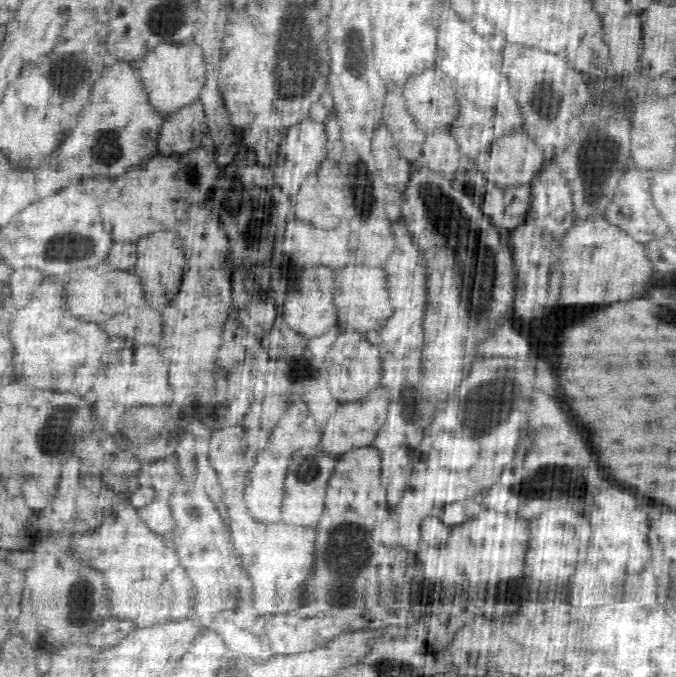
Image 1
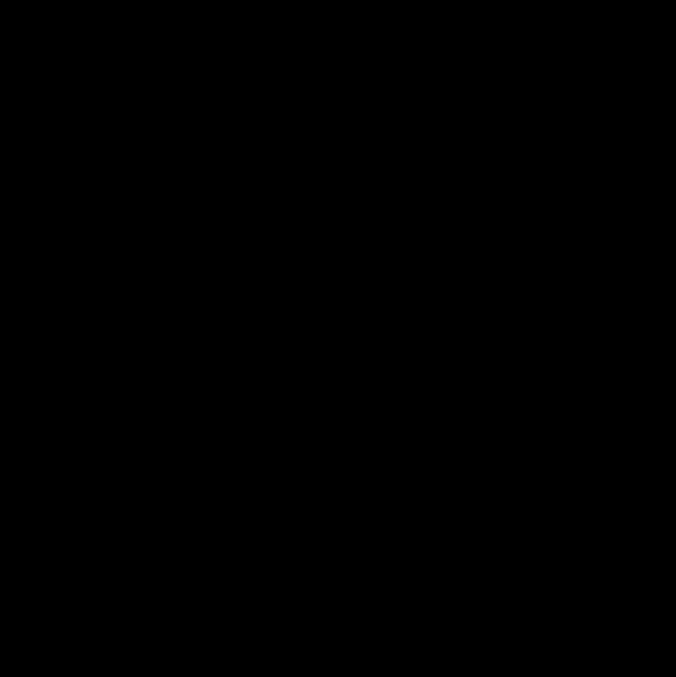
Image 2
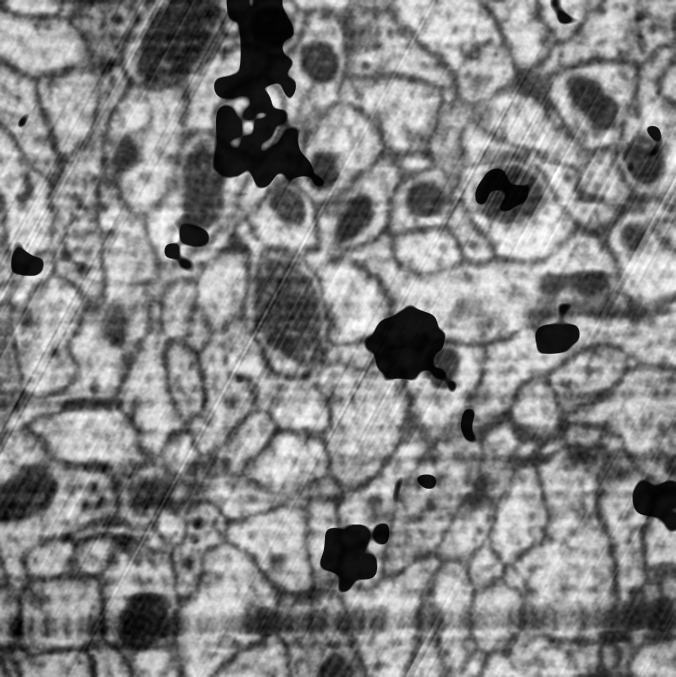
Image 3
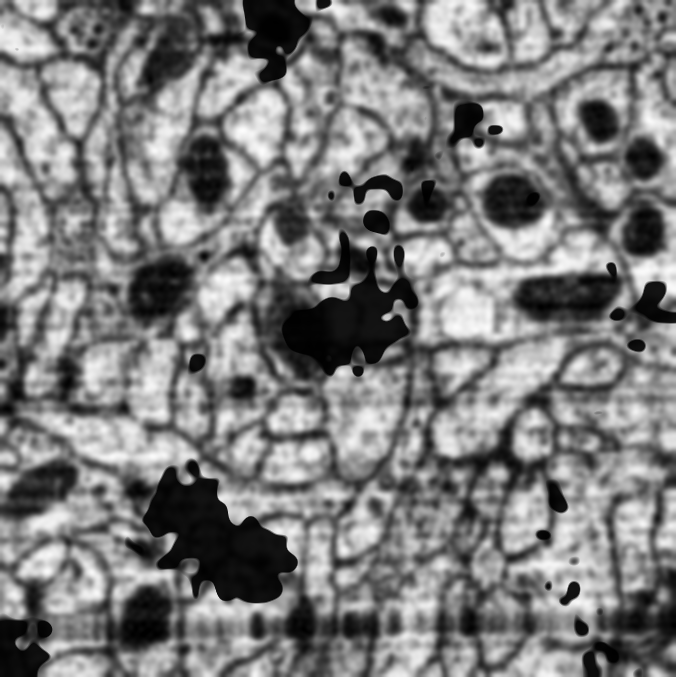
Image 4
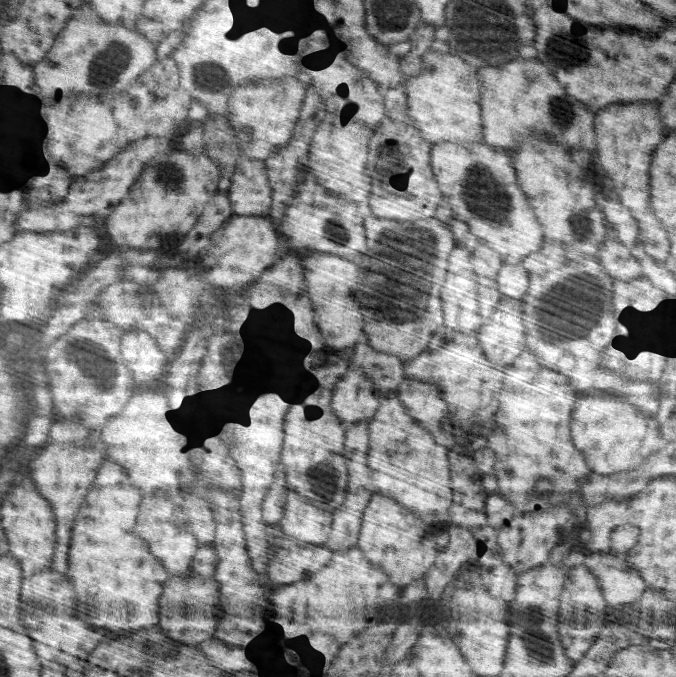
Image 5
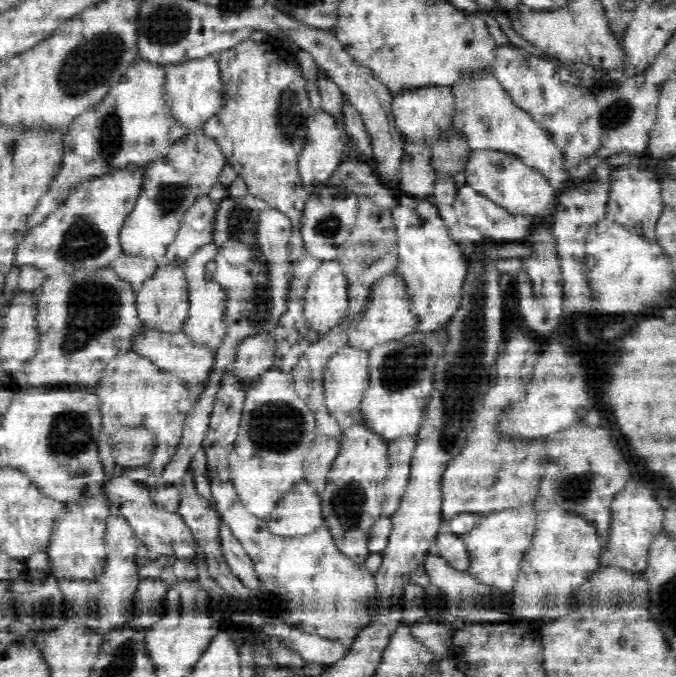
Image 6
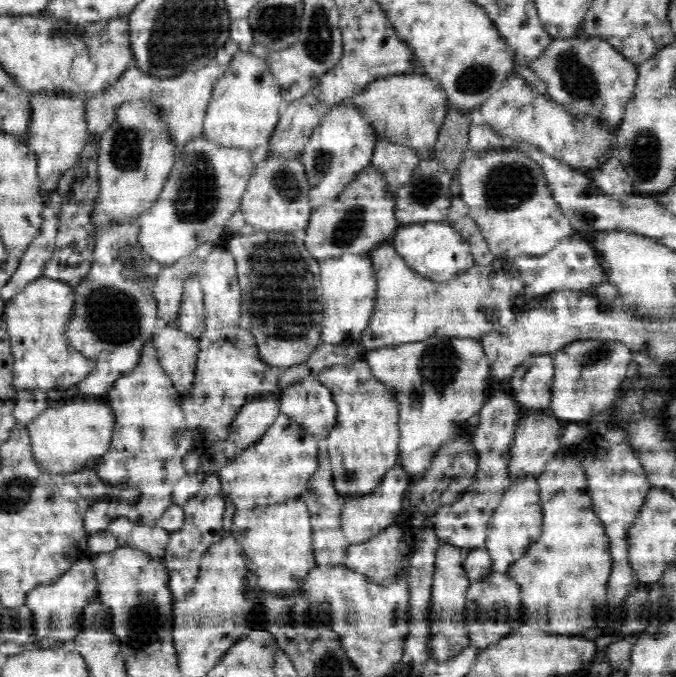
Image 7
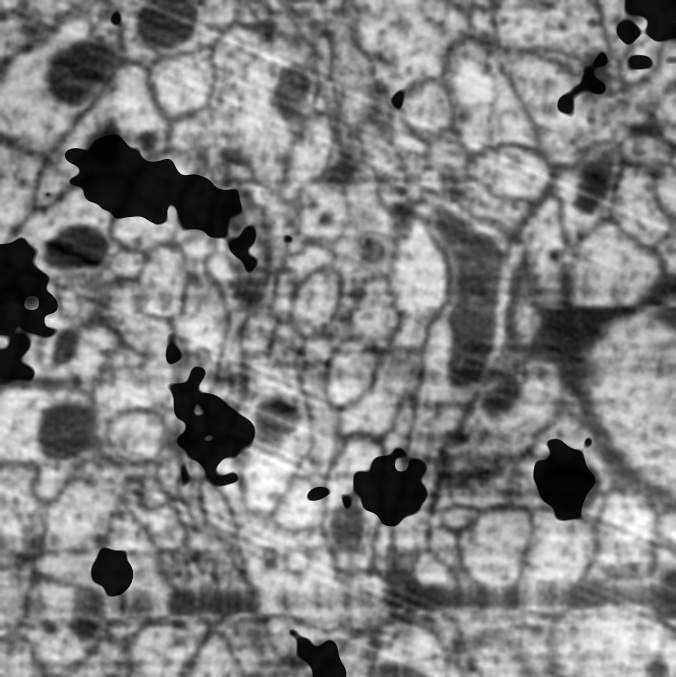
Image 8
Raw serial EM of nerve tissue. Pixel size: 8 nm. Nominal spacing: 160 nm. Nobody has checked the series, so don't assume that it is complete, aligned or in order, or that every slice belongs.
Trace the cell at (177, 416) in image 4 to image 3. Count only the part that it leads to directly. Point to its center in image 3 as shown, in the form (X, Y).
(185, 380)

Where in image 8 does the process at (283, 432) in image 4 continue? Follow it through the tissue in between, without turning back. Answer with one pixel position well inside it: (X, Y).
(351, 371)

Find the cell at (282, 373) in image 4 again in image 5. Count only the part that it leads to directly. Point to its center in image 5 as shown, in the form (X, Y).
(400, 280)

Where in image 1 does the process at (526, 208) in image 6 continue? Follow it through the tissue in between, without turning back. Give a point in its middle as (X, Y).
(512, 161)

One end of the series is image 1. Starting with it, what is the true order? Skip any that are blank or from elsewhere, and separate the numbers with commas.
1, 8, 6, 5, 7, 3, 4

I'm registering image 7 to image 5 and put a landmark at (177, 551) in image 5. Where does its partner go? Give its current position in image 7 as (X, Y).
(498, 551)

